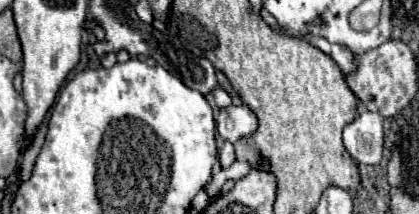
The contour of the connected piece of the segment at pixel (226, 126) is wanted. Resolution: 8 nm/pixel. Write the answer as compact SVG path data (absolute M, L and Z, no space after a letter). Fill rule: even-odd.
M244 104L228 106L228 108L220 108L216 116L216 128L224 140L236 142L242 136L254 134L254 130L258 128L258 120L254 112Z

